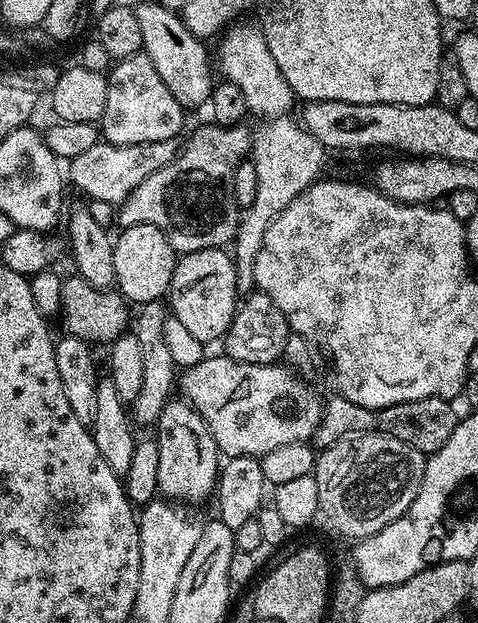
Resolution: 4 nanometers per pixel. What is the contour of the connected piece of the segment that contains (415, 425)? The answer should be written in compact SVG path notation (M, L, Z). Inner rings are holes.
M343 398L335 399L323 405L318 429L319 439L339 441L349 434L379 430L397 436L399 440L404 440L422 453L431 454L446 446L446 438L454 434L458 423L458 415L456 416L455 410L452 409L453 405L442 398L422 398L411 400L408 404L395 404L389 408L375 410L352 404Z

